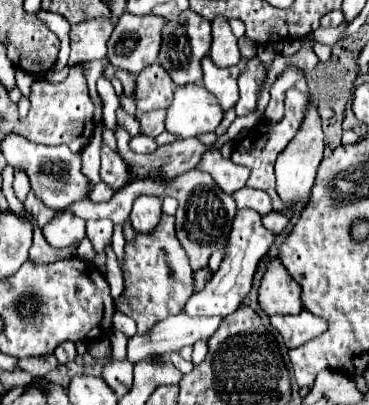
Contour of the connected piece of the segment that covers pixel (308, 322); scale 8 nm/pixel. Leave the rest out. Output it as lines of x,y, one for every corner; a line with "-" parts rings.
308,310
294,316
270,316
270,324
282,334
286,348
298,348
306,340
320,336
326,330
326,322

